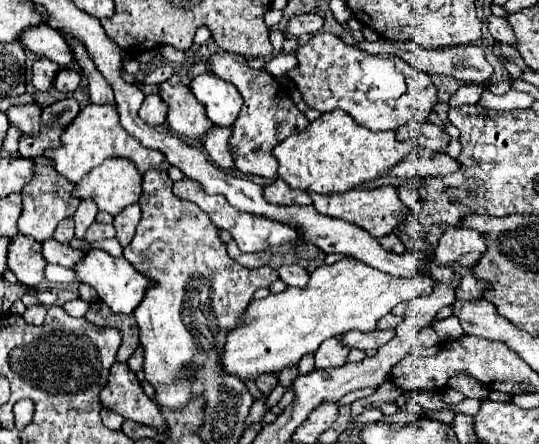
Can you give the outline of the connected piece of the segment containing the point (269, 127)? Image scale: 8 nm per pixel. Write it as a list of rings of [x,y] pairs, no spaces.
[[[218,53],[210,57],[210,71],[218,75],[220,79],[232,83],[244,99],[242,113],[238,115],[238,121],[232,127],[230,145],[234,149],[234,161],[236,169],[242,173],[258,175],[258,177],[274,177],[278,171],[278,161],[272,155],[274,147],[282,143],[292,133],[302,133],[308,129],[310,121],[302,111],[296,109],[296,103],[292,101],[290,93],[280,85],[268,71],[256,71],[246,65],[244,55],[236,53]]]

